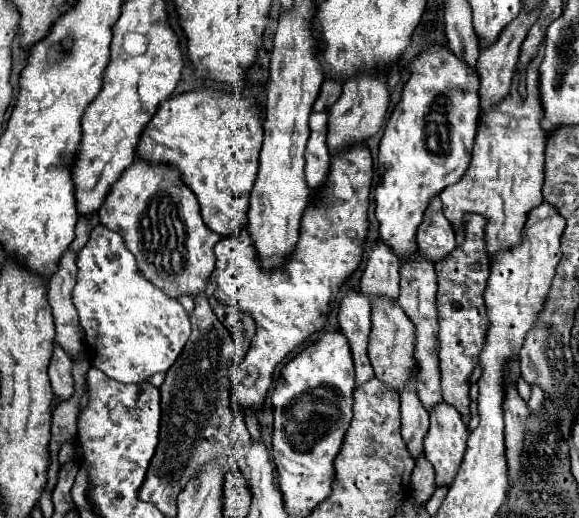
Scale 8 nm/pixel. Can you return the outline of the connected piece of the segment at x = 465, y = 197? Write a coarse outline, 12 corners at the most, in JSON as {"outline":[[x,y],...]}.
{"outline":[[536,67],[478,125],[466,175],[440,193],[456,243],[488,219],[488,259],[522,243],[544,183]]}

